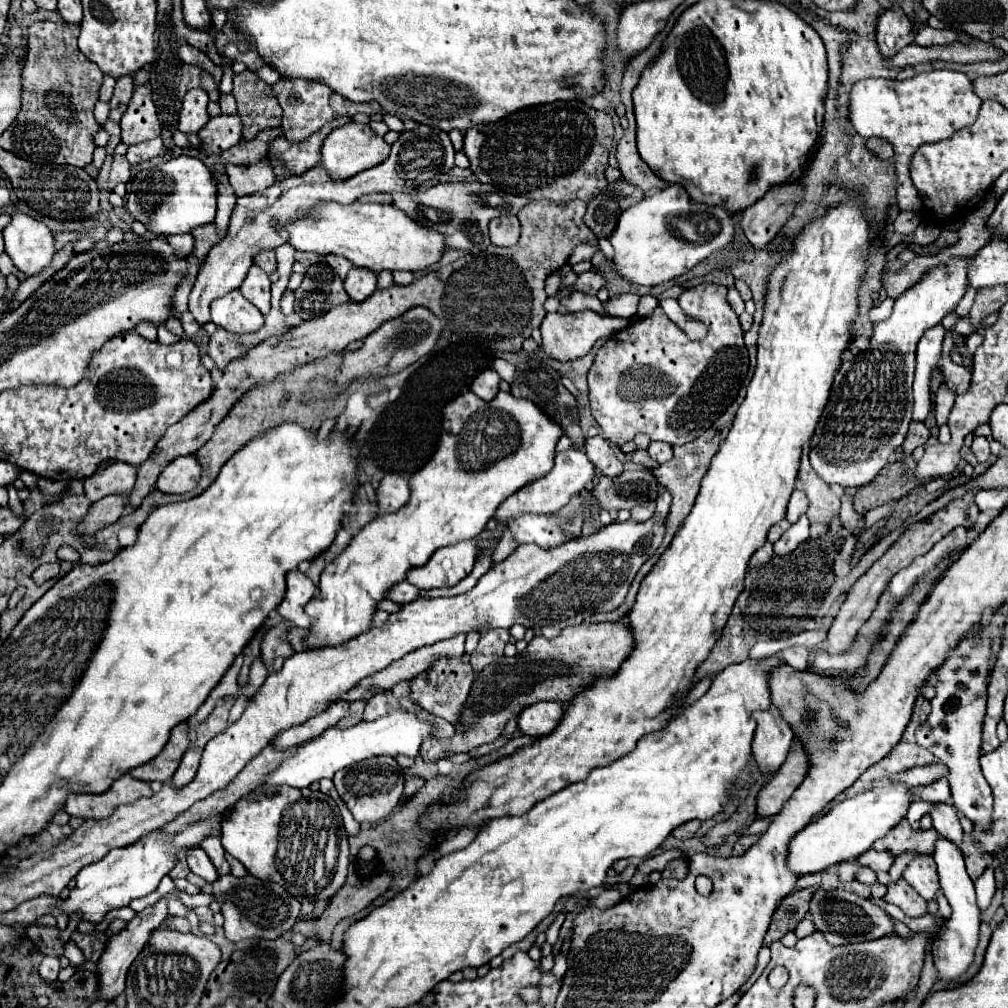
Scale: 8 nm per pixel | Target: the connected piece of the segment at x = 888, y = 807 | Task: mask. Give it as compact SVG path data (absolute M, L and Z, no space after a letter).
M890 779L882 781L874 789L854 795L852 799L836 803L826 815L818 817L800 833L796 833L788 849L788 865L798 875L806 875L860 857L872 847L876 839L886 837L886 833L890 833L906 817L910 803L910 787L906 783Z

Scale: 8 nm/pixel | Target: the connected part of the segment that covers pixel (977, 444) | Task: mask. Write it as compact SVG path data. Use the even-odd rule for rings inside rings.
M974 437L972 451L974 451L976 459L978 459L980 463L984 463L984 461L990 457L990 447L988 447L988 441L986 441L986 437Z

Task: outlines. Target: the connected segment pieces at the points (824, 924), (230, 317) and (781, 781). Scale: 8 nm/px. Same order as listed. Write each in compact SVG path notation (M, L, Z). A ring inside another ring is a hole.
M816 889L810 901L810 913L816 929L824 933L826 941L832 945L846 945L846 943L860 943L860 941L874 941L894 933L894 919L870 899L858 897L856 893L848 893L842 889Z
M234 289L210 305L212 321L230 333L252 333L264 325L264 315L254 309L254 305L242 297L240 289Z
M794 741L782 769L778 769L778 773L774 773L758 793L756 815L774 817L782 809L784 801L788 801L792 793L798 789L804 773L806 773L806 755L802 755L802 745Z

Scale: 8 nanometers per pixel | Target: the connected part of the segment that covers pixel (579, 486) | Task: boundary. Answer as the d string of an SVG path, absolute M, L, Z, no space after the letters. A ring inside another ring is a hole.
M568 449L568 451L556 453L554 469L548 475L524 485L522 489L518 489L510 497L506 497L504 503L498 507L496 519L508 523L508 519L516 517L518 513L556 513L564 505L568 505L568 501L572 497L580 495L580 491L584 491L594 481L594 477L596 477L596 467L588 461L584 451Z

